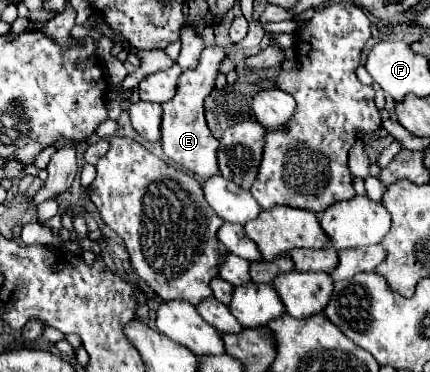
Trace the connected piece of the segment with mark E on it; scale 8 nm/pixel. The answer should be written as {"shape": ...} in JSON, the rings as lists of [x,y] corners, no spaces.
{"shape":[[[220,46],[204,48],[204,52],[200,54],[200,60],[198,60],[198,66],[182,72],[176,96],[162,104],[162,110],[164,110],[162,150],[164,150],[164,154],[200,178],[212,178],[220,172],[218,160],[216,160],[218,140],[212,136],[212,132],[206,126],[204,98],[214,88],[214,80],[218,76],[218,64],[222,60],[224,60],[224,48],[220,48]]]}

